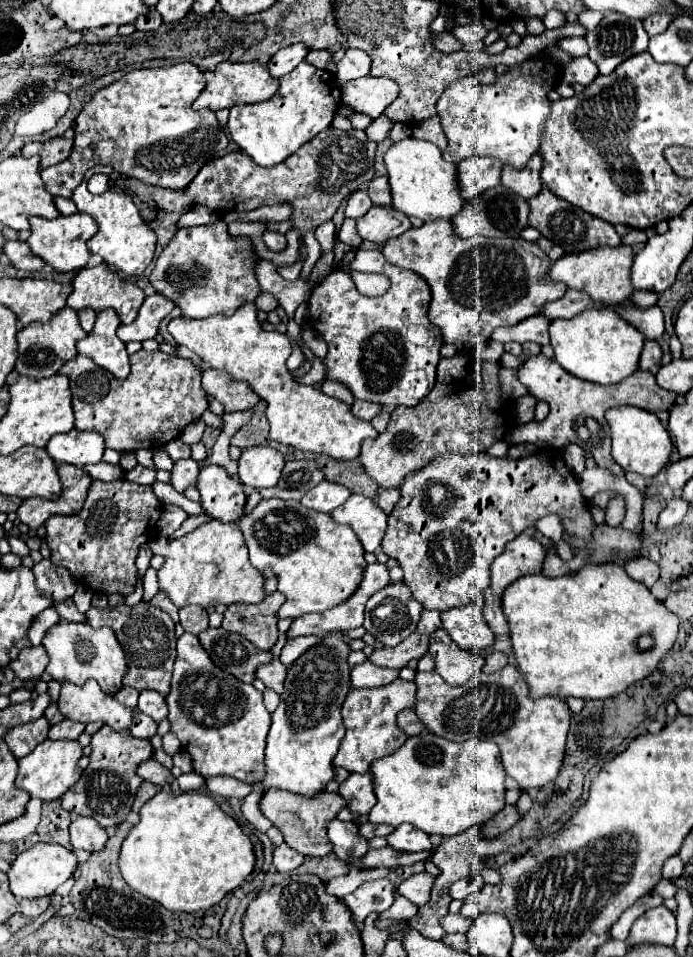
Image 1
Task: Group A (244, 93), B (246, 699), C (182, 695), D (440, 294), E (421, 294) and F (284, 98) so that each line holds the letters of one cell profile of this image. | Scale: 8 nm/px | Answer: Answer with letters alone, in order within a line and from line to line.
A
B C
D
E
F

